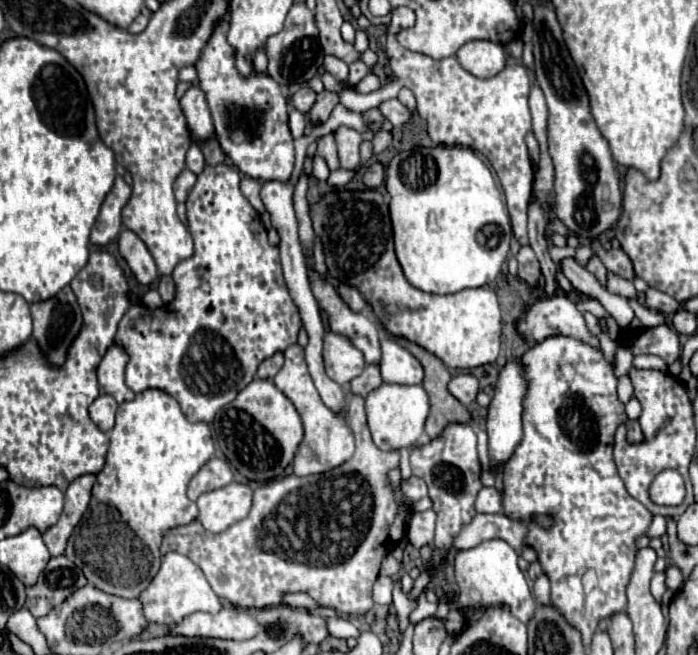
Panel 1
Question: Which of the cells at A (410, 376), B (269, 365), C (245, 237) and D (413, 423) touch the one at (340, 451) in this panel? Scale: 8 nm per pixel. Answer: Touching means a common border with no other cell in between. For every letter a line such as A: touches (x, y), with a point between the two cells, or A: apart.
A: apart
B: touches (281, 367)
C: touches (288, 346)
D: apart

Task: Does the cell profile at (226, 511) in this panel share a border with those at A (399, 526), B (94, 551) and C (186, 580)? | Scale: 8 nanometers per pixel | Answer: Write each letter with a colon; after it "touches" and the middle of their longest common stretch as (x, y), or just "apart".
A: touches (227, 527)
B: touches (197, 509)
C: apart

